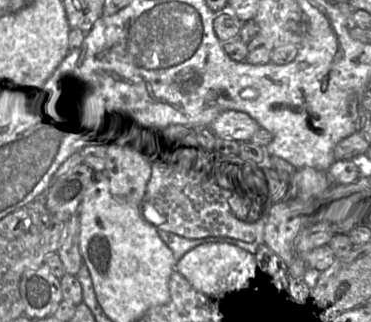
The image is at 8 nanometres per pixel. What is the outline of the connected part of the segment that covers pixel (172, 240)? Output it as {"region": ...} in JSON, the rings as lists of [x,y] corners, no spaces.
{"region":[[[157,229],[157,233],[162,241],[171,249],[174,258],[178,261],[185,253],[192,248],[210,242],[226,242],[235,244],[255,255],[257,244],[245,243],[227,236],[209,236],[202,238],[186,238],[172,232],[168,232],[162,229]]]}

